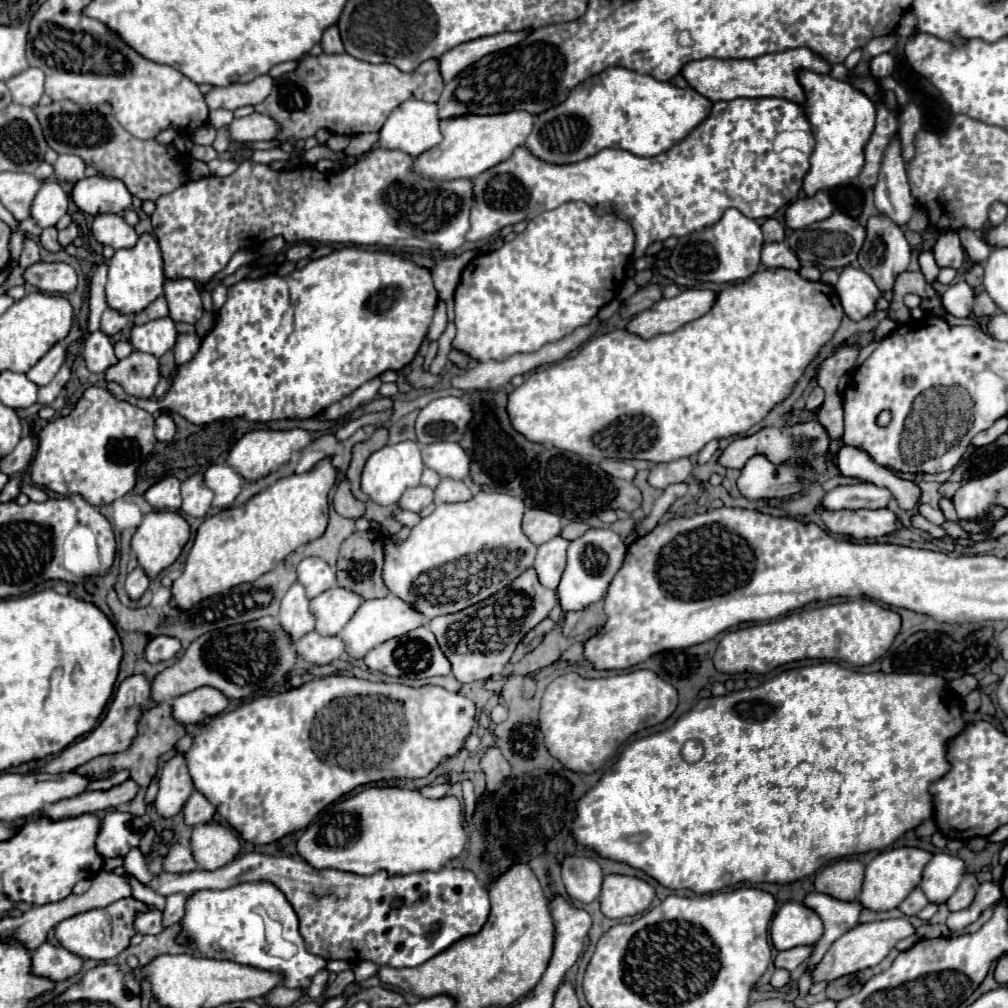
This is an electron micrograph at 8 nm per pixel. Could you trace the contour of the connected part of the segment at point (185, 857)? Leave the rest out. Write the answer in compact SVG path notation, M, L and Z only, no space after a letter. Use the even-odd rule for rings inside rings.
M175 842L169 852L163 856L163 870L165 872L193 872L197 868L195 860L193 860L193 854L187 846Z

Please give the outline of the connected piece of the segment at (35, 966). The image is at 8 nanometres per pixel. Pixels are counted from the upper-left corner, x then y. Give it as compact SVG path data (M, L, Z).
M43 942L31 954L31 974L49 980L65 980L79 972L83 958L71 954L57 942Z

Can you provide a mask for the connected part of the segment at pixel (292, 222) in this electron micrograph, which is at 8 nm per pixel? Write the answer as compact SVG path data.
M375 148L365 160L345 172L319 172L313 166L277 172L265 164L253 164L247 160L231 176L207 176L197 182L185 182L175 192L161 196L155 204L157 208L151 214L151 222L163 252L165 276L207 282L229 264L237 250L245 250L273 236L283 236L291 244L331 242L385 248L433 246L441 252L453 252L465 242L469 230L473 188L471 180L425 180L413 170L411 156L397 150Z

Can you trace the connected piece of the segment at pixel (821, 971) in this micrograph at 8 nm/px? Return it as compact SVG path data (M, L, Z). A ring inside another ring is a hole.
M895 918L895 920L881 920L881 922L869 922L869 924L859 924L853 930L849 930L847 934L843 934L839 940L835 940L831 944L831 948L825 952L823 960L817 964L815 972L813 972L813 982L821 982L821 980L835 980L841 976L847 976L851 972L859 972L863 968L871 968L875 964L879 964L891 950L893 946L915 934L915 928L909 920L905 918Z

